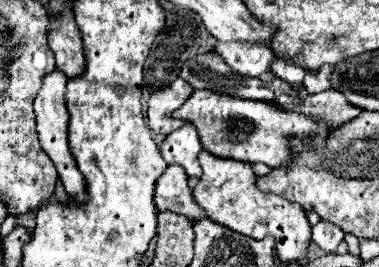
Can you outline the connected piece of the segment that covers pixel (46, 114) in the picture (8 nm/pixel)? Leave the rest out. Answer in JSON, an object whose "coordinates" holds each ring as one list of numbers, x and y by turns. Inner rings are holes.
{"coordinates":[[54,69,48,77,44,77,44,85,34,101,34,111,36,111,36,123,38,123,38,139,42,149,48,153,48,157,52,159,58,177,68,193,68,197,72,201,76,201,76,205,84,205,88,201,88,193,86,193,86,181,82,177,82,173,78,171,78,165,70,153,68,147,68,109,66,109,66,101,64,101,64,93,66,93,66,83,68,77,64,77,64,73,60,73,58,69]]}

